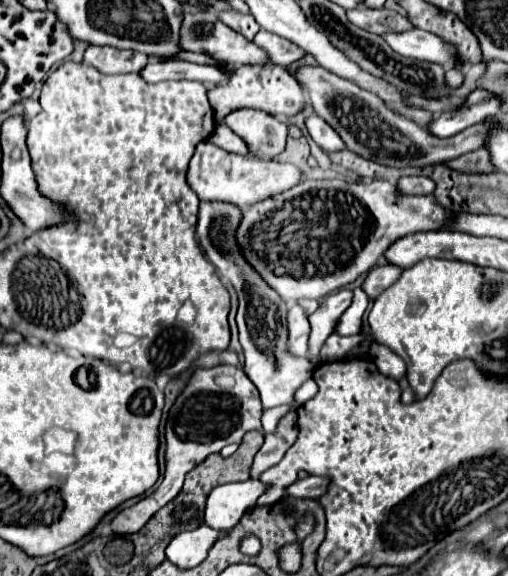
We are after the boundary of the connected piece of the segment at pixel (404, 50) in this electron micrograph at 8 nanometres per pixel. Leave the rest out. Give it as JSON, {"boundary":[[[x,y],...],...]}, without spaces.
{"boundary":[[[414,28],[414,30],[398,32],[398,34],[388,32],[388,34],[382,34],[382,38],[392,46],[394,52],[398,52],[402,56],[458,68],[458,58],[456,58],[454,46],[446,44],[438,36],[432,36],[430,32]]]}

